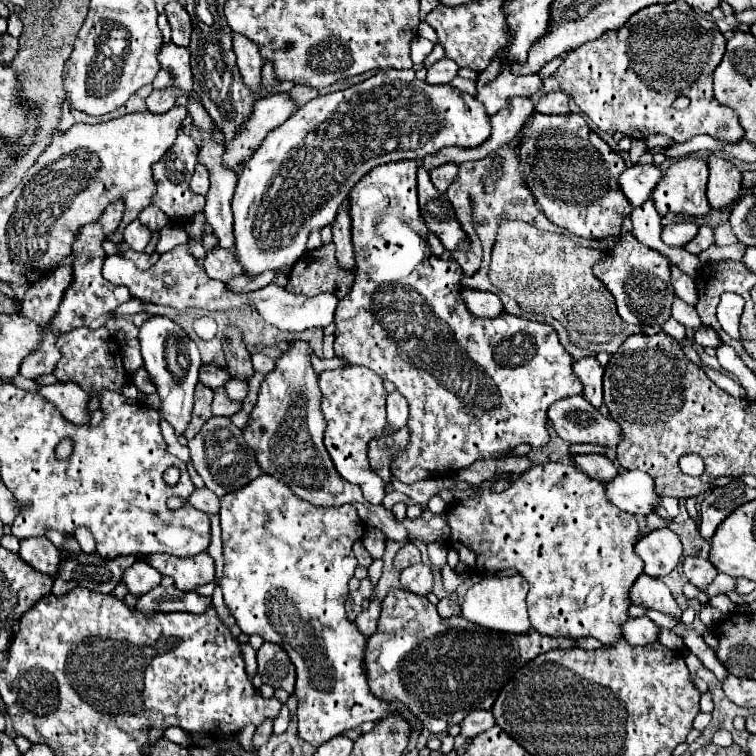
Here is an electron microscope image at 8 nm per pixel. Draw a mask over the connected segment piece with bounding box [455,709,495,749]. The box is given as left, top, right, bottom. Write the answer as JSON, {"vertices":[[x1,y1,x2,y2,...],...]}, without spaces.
{"vertices":[[471,711,463,721,461,721,461,735,455,737,455,749,459,749,467,739,477,737,479,733,491,729,495,725,495,717,491,711]]}

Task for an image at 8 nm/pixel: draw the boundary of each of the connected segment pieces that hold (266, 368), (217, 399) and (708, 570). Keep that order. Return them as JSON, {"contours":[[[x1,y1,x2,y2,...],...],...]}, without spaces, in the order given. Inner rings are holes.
{"contours":[[[255,353,253,355,253,369,257,373,271,373,271,369,275,369,275,359,271,359,263,353]],[[224,387,214,390,214,399,211,405,212,413,215,416,230,417,241,410,241,401,232,401,227,396]],[[687,557,683,563,683,573,689,579,689,583,695,585,699,591,705,591,707,585,717,575,717,571,709,563,709,559,703,559,703,557]]]}

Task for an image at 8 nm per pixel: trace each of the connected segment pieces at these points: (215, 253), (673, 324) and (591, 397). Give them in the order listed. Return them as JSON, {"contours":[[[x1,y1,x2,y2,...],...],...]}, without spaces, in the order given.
{"contours":[[[221,247,207,253,203,267,205,267,205,271,211,279,219,279,219,281,225,281,225,283,243,273,243,267,239,267,239,263,235,261,235,253,225,251]],[[673,317,663,325,663,331,665,331,667,335,671,335,675,341,683,341,683,339,685,339,685,327,683,327,679,321,675,321]],[[583,357,573,363,573,373,583,385,583,399,599,409,603,405,603,367,599,365,599,361,595,357]]]}

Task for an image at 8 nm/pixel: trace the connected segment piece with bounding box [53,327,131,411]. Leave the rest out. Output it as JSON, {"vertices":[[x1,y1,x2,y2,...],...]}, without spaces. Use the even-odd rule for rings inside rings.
{"vertices":[[79,327,79,329,73,329,69,333,63,333,57,339,57,347,61,351,61,359,59,359,57,369,53,373,57,375,59,381,75,381,87,393,91,393,93,395,91,405,89,405,91,411,95,411,99,407,99,397,97,395,101,391,109,389,109,391,121,393,121,389,131,383,131,375,125,371,123,361,121,361,121,347,107,327,99,327,99,329]]}

